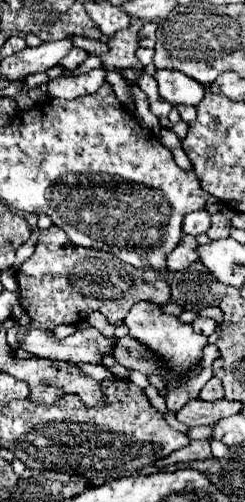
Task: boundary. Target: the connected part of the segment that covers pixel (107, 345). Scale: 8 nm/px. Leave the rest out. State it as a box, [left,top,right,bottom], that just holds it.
[19,327,113,363]

